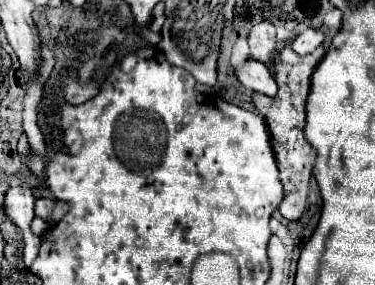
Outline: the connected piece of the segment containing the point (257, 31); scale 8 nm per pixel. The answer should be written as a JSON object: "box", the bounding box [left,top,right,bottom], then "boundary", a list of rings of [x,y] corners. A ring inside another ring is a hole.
{"box":[248,21,276,63],"boundary":[[[262,21],[254,25],[248,33],[248,45],[250,45],[250,57],[258,59],[262,63],[270,61],[276,53],[276,27],[268,21]]]}

